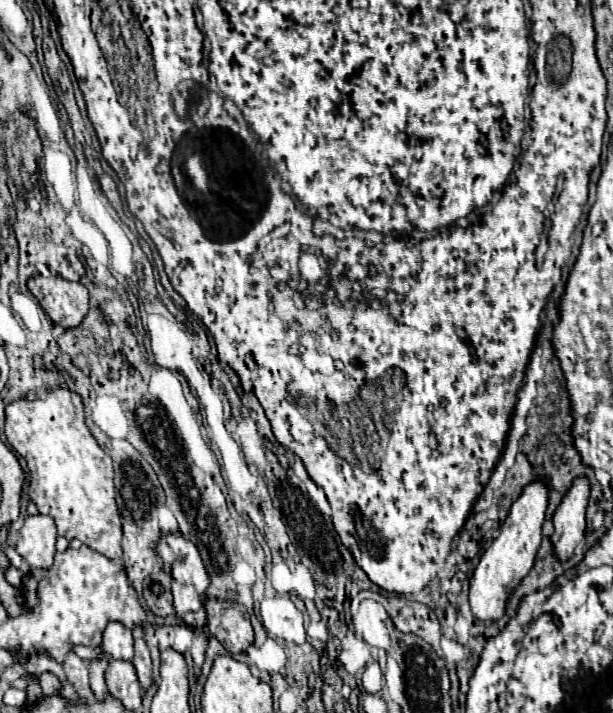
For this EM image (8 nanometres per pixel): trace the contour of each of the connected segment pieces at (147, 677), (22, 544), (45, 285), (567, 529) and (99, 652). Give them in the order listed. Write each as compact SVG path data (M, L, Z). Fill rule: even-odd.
M138 638L134 642L134 648L136 648L136 654L134 654L134 668L138 672L138 680L140 680L140 686L142 690L148 690L152 686L152 660L150 660L150 650L146 646L146 642L142 638Z
M28 516L20 534L16 550L30 564L30 568L50 568L54 560L56 526L52 516Z
M32 276L28 280L28 288L52 322L62 328L78 326L88 312L88 290L78 282L70 282L60 276Z
M578 476L572 480L562 504L552 516L554 534L550 536L554 552L560 560L568 560L574 554L576 544L582 542L586 530L586 506L590 498L590 480Z
M73 645L72 651L76 653L80 658L82 658L86 663L94 658L99 658L100 656L106 655L100 646L92 647Z

